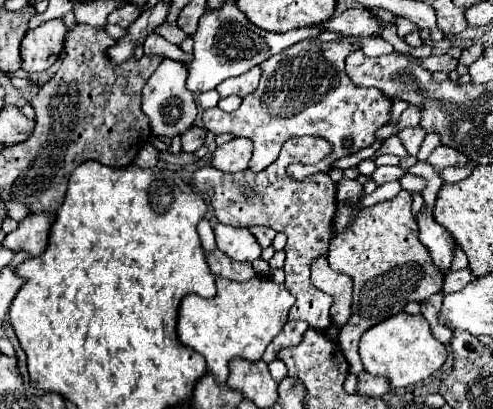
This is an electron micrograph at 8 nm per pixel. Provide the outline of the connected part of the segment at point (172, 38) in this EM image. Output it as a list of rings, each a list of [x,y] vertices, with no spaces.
[[[159,25],[155,29],[155,33],[161,35],[161,37],[165,37],[169,43],[175,43],[175,45],[181,45],[181,41],[187,37],[177,25]]]

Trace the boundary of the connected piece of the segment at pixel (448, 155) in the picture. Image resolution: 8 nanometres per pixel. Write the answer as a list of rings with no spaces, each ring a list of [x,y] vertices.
[[[439,145],[439,147],[427,157],[427,163],[429,163],[431,167],[435,167],[435,171],[441,171],[441,169],[445,169],[445,167],[463,167],[467,161],[469,161],[469,159],[467,159],[463,153],[451,149],[451,147],[445,147],[445,145]]]

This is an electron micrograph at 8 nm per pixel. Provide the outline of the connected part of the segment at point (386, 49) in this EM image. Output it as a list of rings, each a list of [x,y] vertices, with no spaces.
[[[357,37],[361,41],[361,49],[365,55],[369,57],[377,57],[377,55],[389,55],[393,51],[393,47],[381,39],[381,37]]]

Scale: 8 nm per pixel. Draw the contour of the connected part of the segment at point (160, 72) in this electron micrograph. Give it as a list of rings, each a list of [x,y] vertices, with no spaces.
[[[165,59],[157,71],[151,75],[151,79],[143,87],[143,97],[141,97],[141,109],[151,121],[151,131],[157,137],[169,137],[173,139],[175,135],[183,135],[195,121],[197,117],[197,103],[191,91],[185,87],[187,81],[187,65],[181,61]]]

